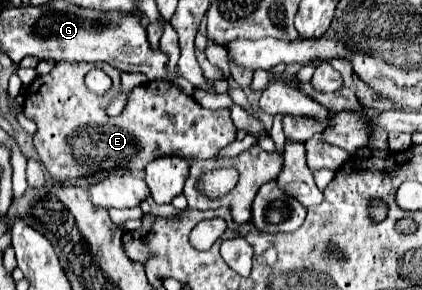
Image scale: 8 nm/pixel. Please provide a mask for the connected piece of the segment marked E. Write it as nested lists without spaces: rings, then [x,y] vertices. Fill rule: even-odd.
[[[57,62],[49,74],[33,80],[23,102],[23,112],[37,124],[33,142],[39,162],[59,184],[71,184],[77,178],[89,178],[103,170],[143,170],[145,164],[157,156],[205,160],[217,156],[221,148],[235,140],[235,124],[229,108],[207,110],[171,80],[153,80],[135,86],[127,96],[123,112],[111,118],[107,106],[119,94],[121,72],[111,64]],[[95,66],[103,68],[113,80],[113,88],[107,96],[89,92],[83,82],[85,74]]]

